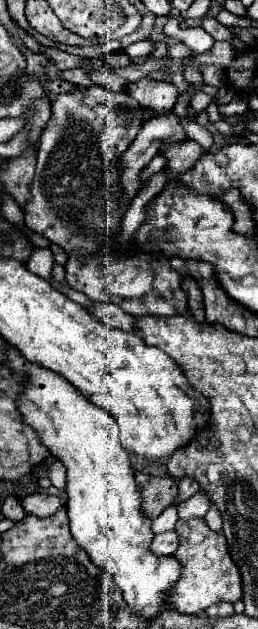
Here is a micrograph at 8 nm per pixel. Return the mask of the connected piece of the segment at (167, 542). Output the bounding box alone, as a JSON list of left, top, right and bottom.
[152,531,180,555]

